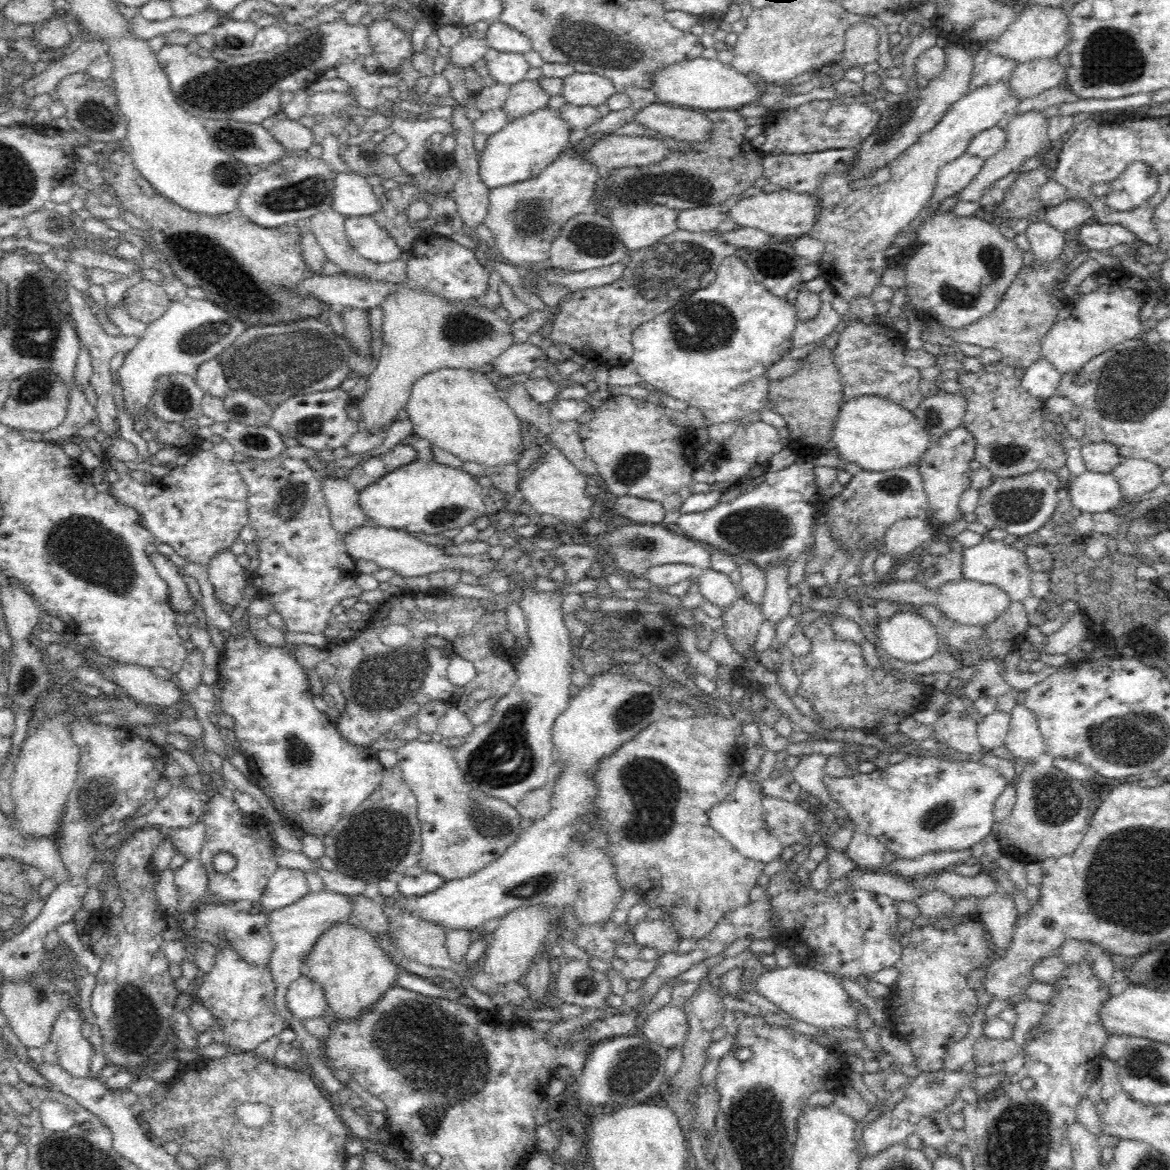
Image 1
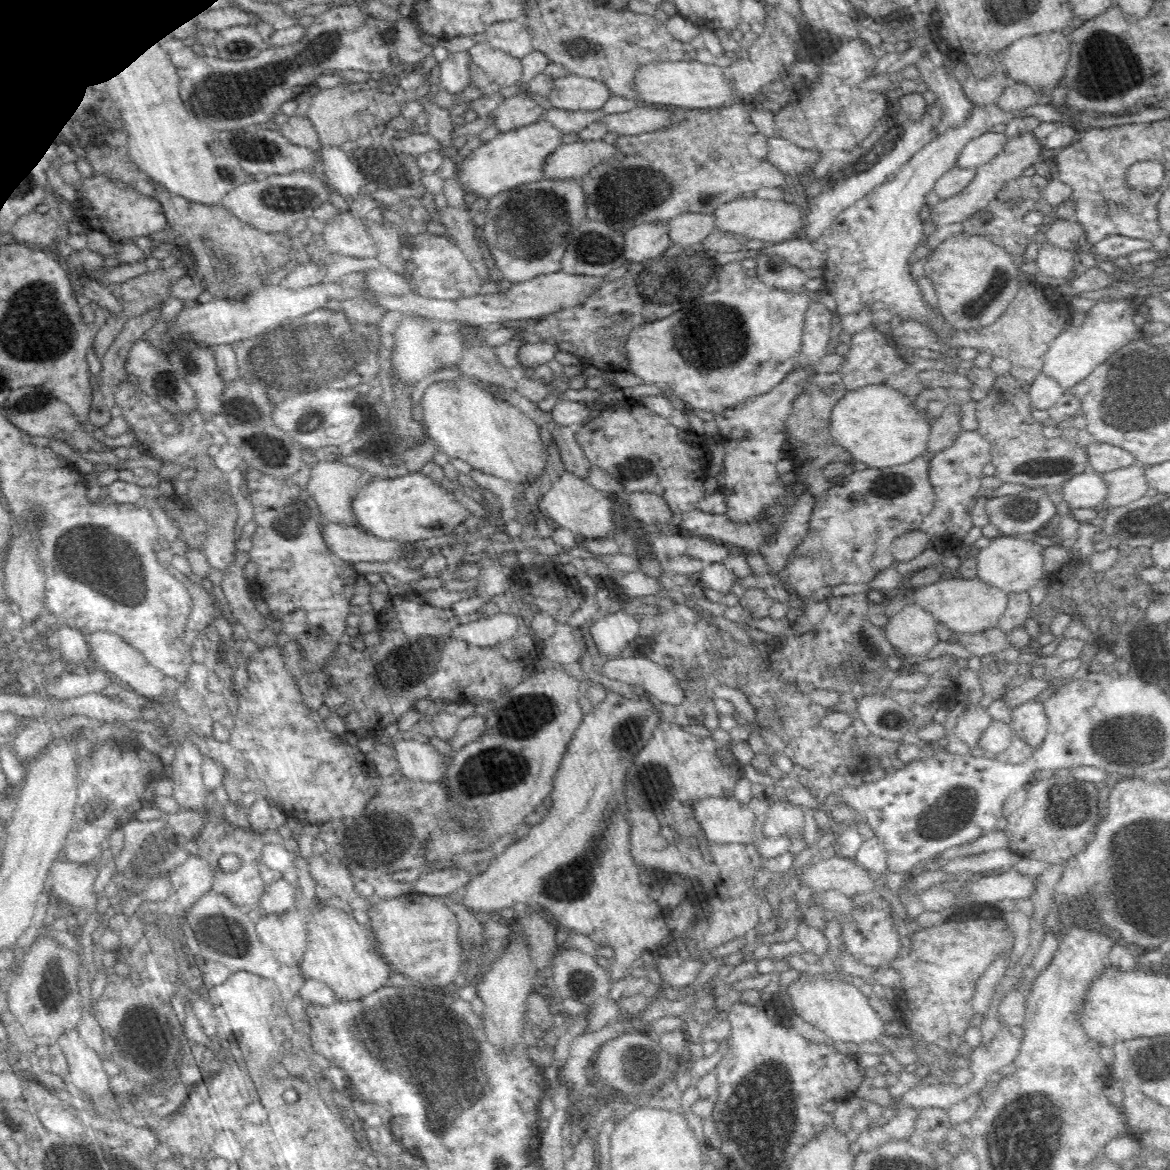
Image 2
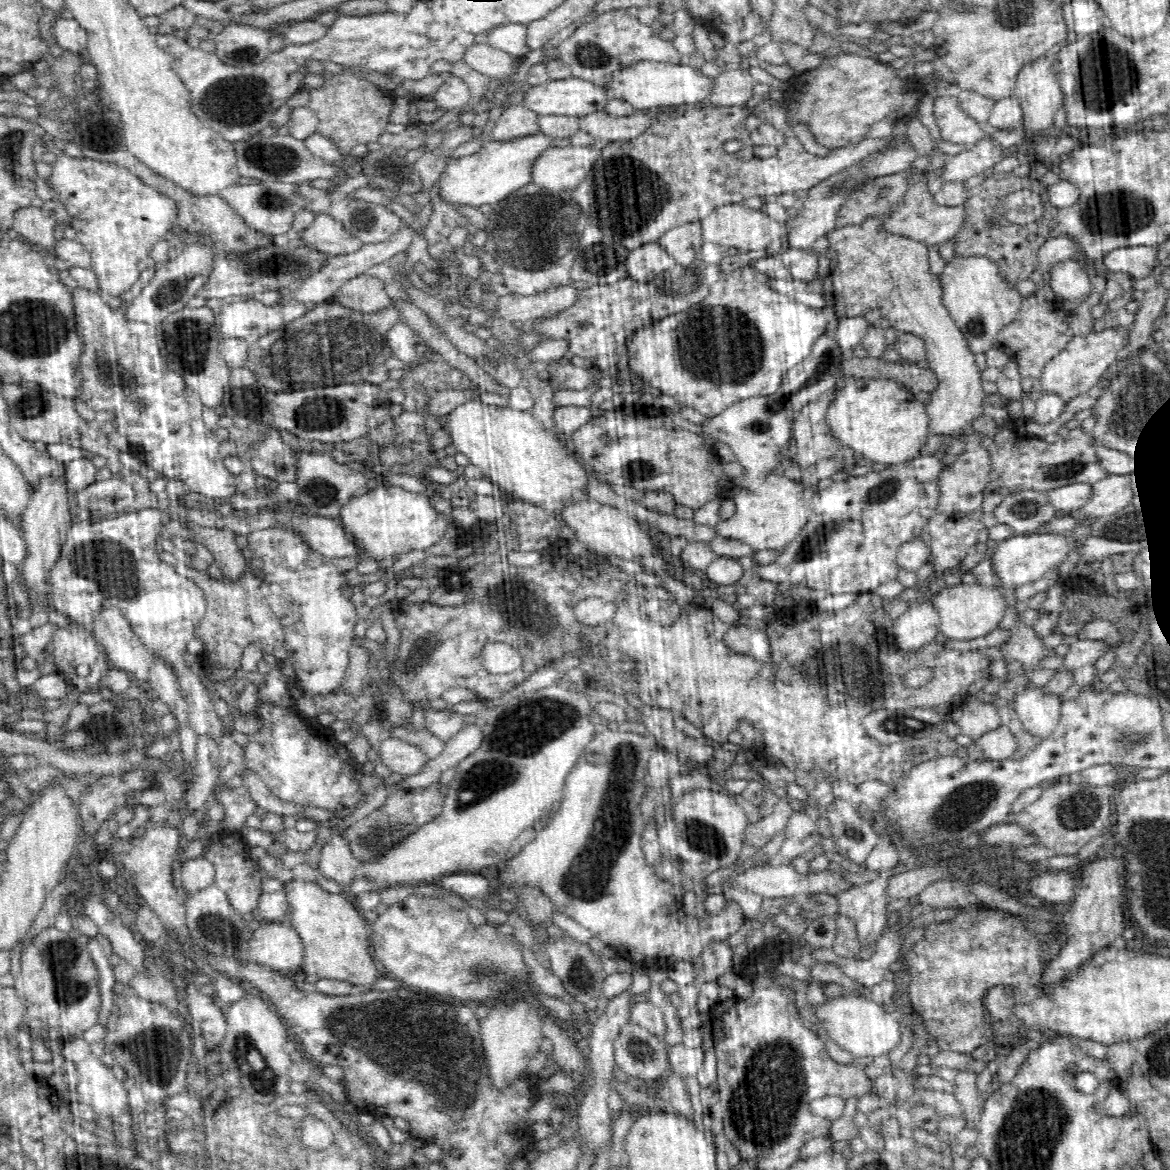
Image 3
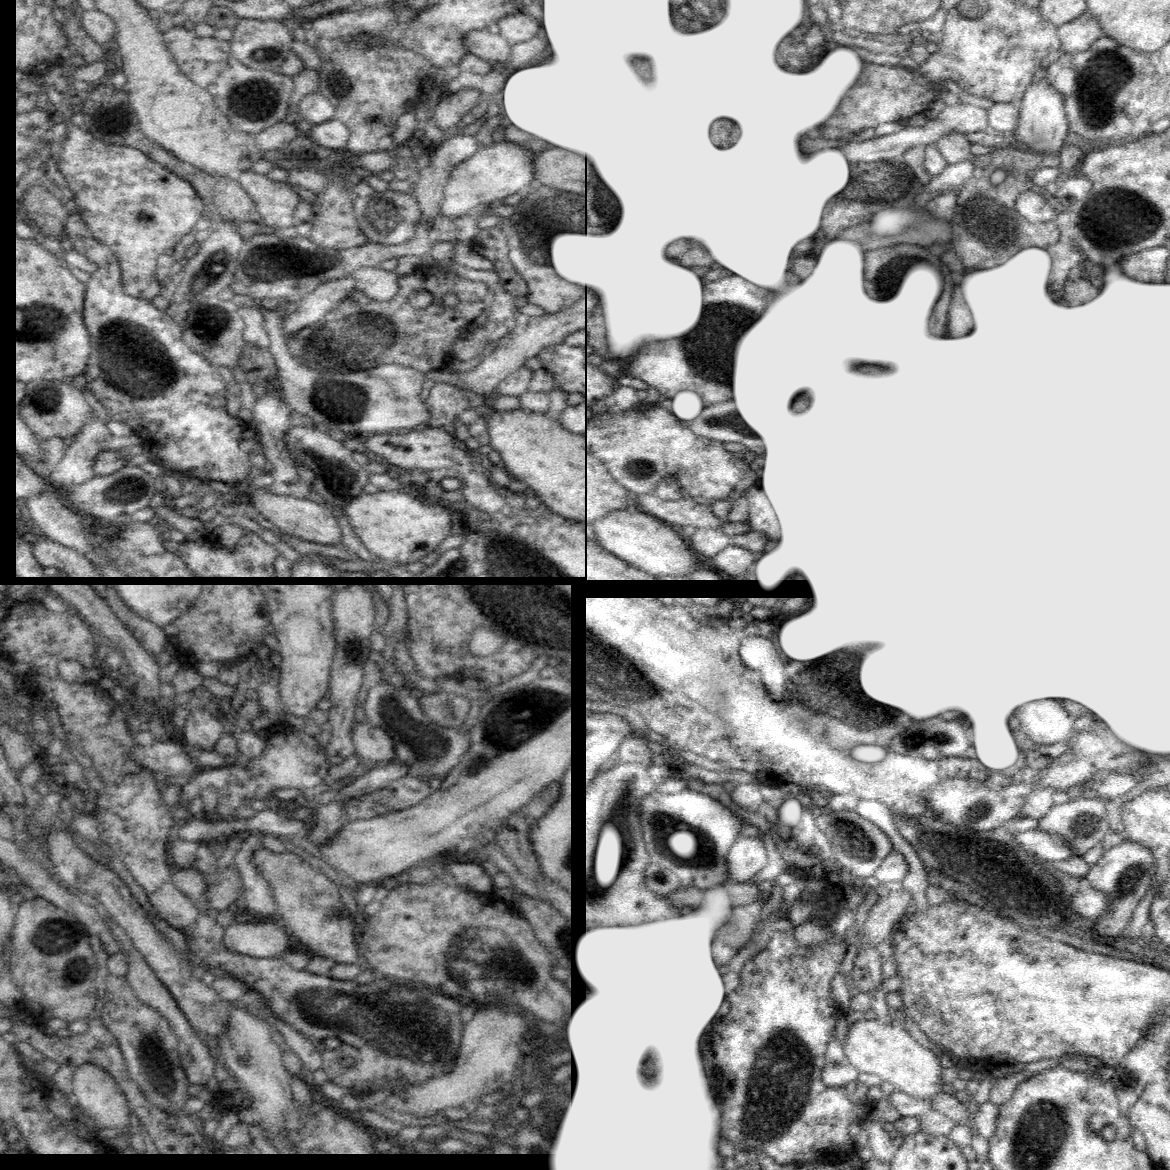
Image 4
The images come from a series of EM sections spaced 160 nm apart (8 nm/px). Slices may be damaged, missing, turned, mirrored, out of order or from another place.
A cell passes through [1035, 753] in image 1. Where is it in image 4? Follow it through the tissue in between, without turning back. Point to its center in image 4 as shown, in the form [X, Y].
[1041, 716]

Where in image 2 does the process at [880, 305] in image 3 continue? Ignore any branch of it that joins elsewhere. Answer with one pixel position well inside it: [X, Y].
[870, 257]

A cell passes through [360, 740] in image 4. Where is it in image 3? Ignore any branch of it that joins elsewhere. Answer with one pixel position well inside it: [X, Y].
[404, 760]

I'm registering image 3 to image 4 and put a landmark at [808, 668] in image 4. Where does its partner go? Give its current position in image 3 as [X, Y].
[808, 655]

